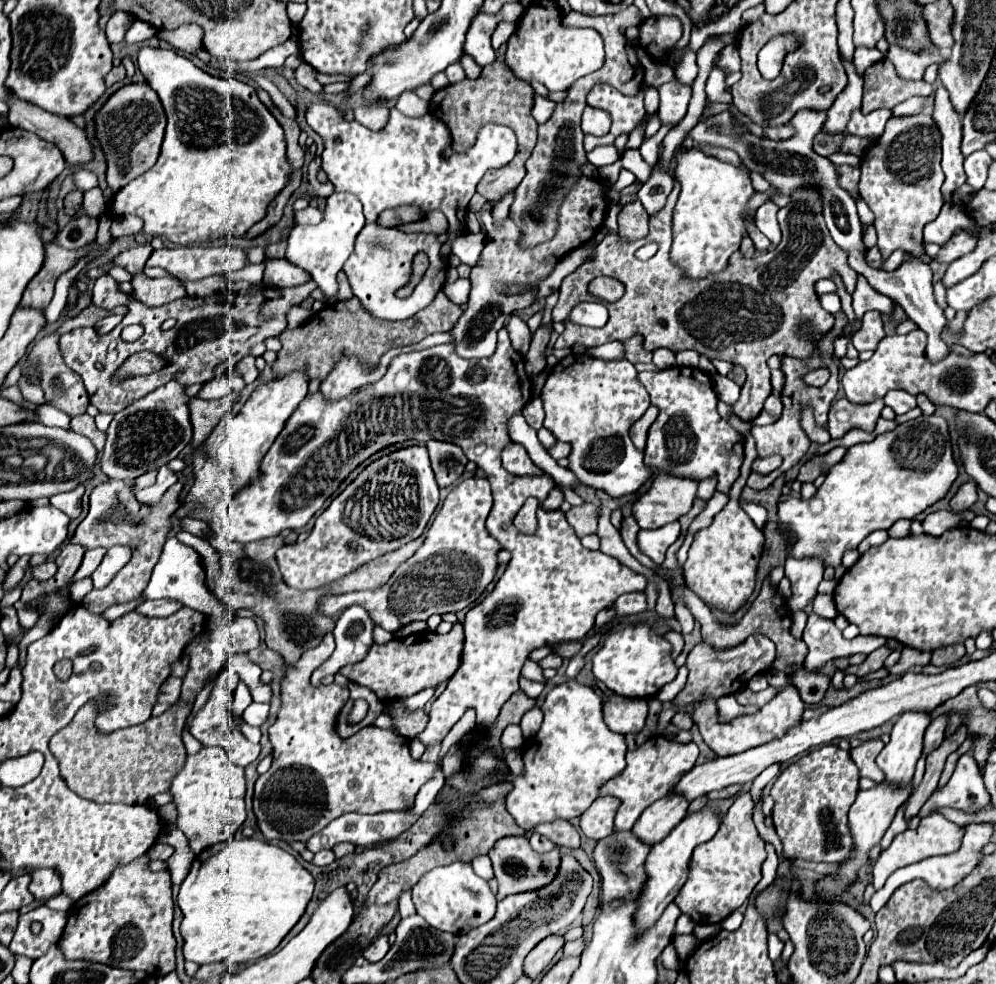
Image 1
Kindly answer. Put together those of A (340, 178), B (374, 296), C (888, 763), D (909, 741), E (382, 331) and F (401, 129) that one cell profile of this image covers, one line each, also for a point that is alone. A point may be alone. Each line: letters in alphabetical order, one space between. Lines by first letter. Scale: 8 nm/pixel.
A F
B
C D
E

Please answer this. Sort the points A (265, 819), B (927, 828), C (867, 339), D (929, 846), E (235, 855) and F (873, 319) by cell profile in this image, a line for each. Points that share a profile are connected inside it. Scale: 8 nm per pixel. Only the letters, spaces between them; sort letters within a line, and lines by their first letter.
A
B D
C F
E

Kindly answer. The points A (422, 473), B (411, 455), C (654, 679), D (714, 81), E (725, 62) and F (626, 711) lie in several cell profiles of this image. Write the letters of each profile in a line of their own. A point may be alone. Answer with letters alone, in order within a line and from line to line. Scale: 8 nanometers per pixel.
A B
C
D
E
F

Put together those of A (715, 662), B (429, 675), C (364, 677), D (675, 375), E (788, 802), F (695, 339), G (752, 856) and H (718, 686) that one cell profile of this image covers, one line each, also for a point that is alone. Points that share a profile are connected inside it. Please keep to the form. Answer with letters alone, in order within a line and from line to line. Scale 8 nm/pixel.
A H
B C
D
E
F
G

